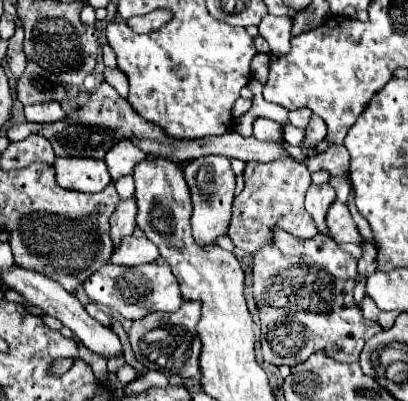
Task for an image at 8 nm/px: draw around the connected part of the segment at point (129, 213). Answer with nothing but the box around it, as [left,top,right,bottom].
[111,200,137,250]

